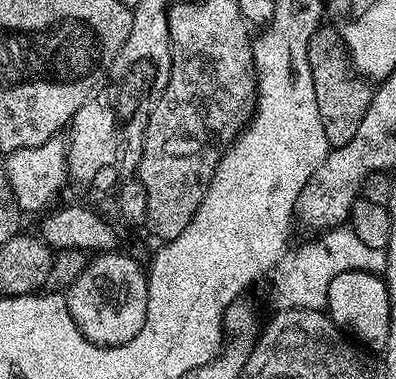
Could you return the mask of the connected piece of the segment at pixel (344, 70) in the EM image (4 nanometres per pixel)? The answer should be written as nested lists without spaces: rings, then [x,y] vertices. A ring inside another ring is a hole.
[[[322,26],[314,30],[308,43],[308,57],[310,74],[314,78],[314,94],[318,98],[318,114],[322,118],[326,138],[332,148],[341,148],[354,138],[354,134],[358,134],[358,125],[370,106],[373,89],[369,81],[352,67],[346,42],[335,27]]]

